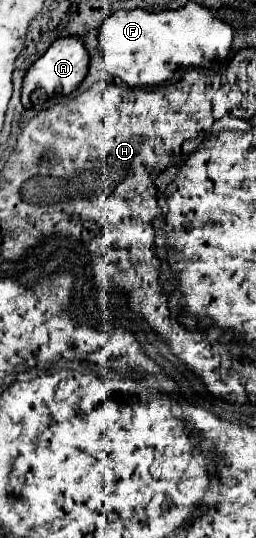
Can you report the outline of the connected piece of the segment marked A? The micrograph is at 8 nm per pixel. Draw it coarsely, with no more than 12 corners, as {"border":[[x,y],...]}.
{"border":[[78,36],[56,40],[26,72],[22,104],[38,88],[68,96],[90,56]]}

